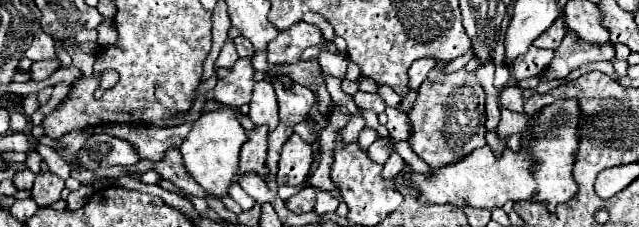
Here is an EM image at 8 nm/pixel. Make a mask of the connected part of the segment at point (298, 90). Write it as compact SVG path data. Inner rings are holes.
M273 82L273 86L279 100L279 126L273 132L269 132L269 150L267 150L267 162L265 162L269 172L265 182L271 192L277 192L275 176L279 168L279 150L287 142L287 138L293 134L293 126L307 120L307 114L311 106L315 104L315 94L301 84L285 88L283 84Z

